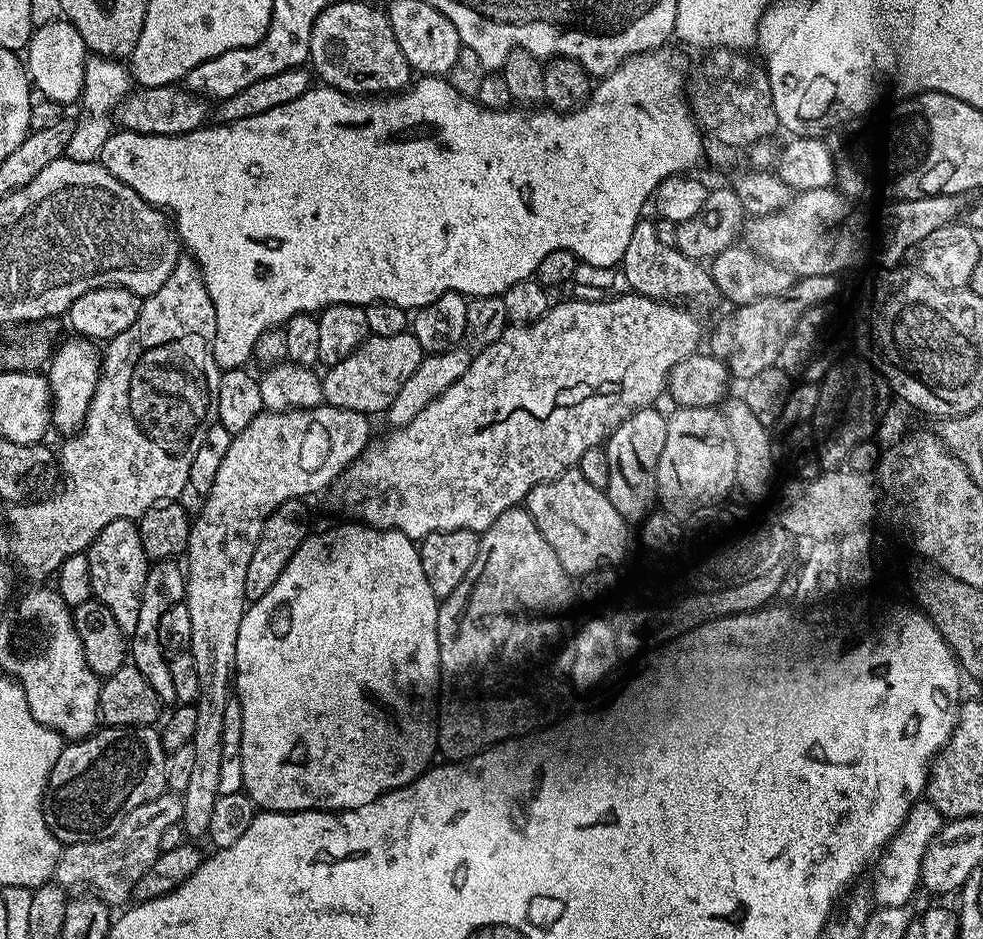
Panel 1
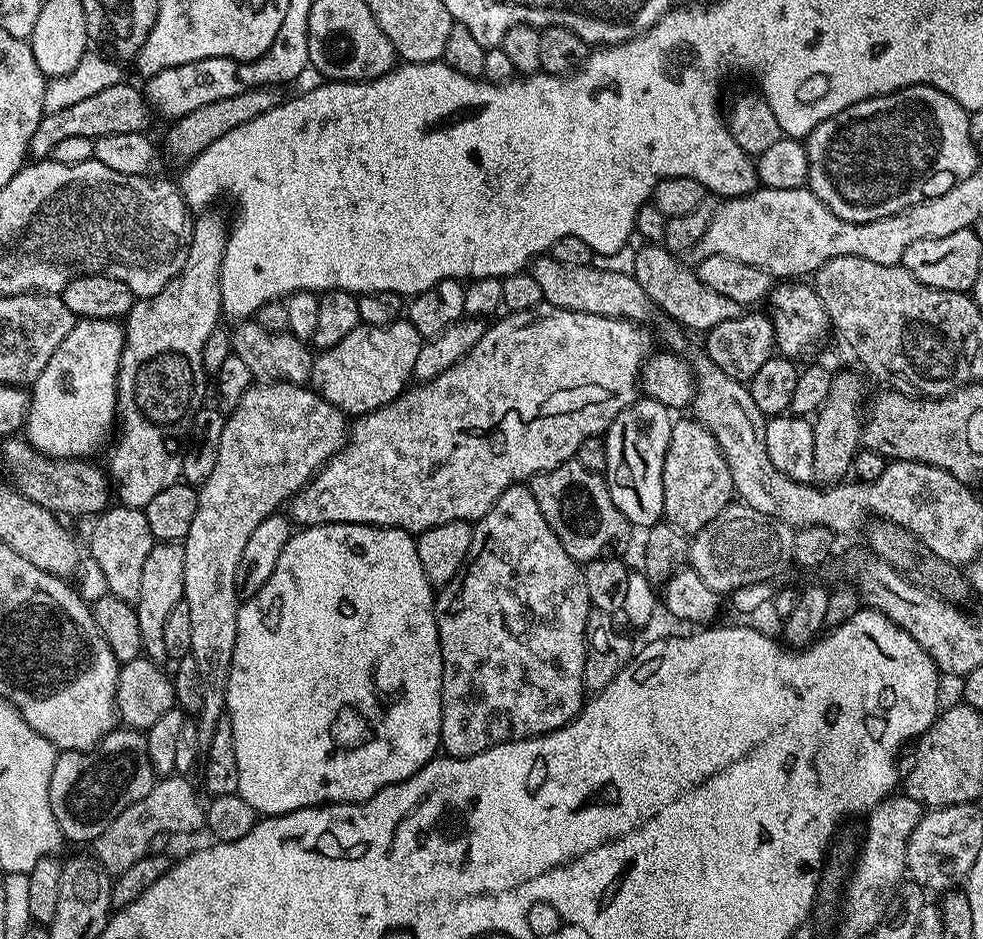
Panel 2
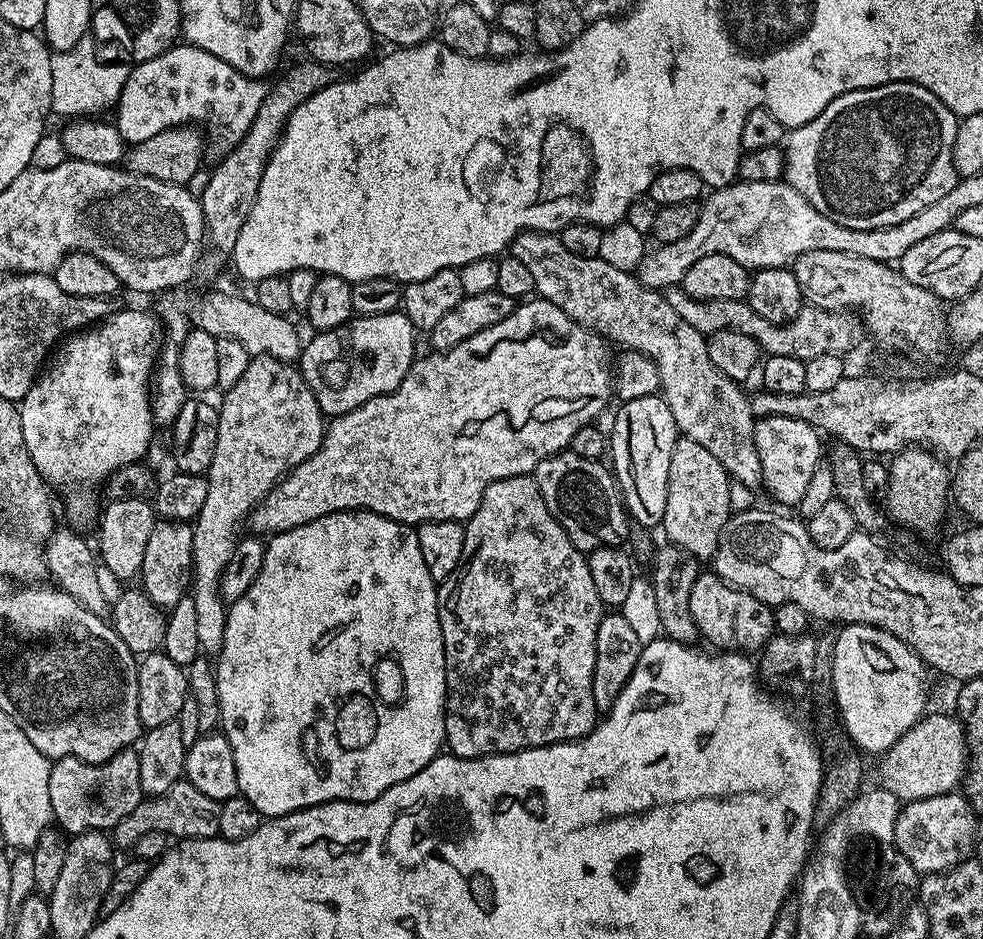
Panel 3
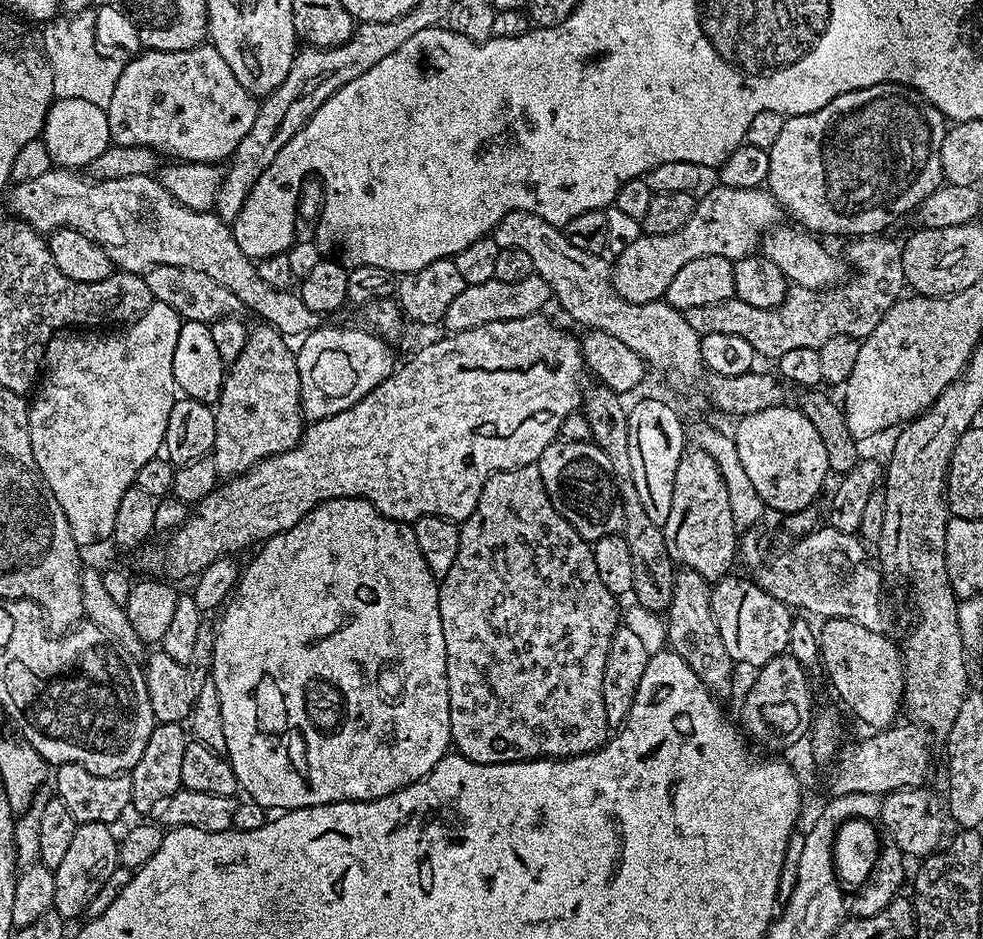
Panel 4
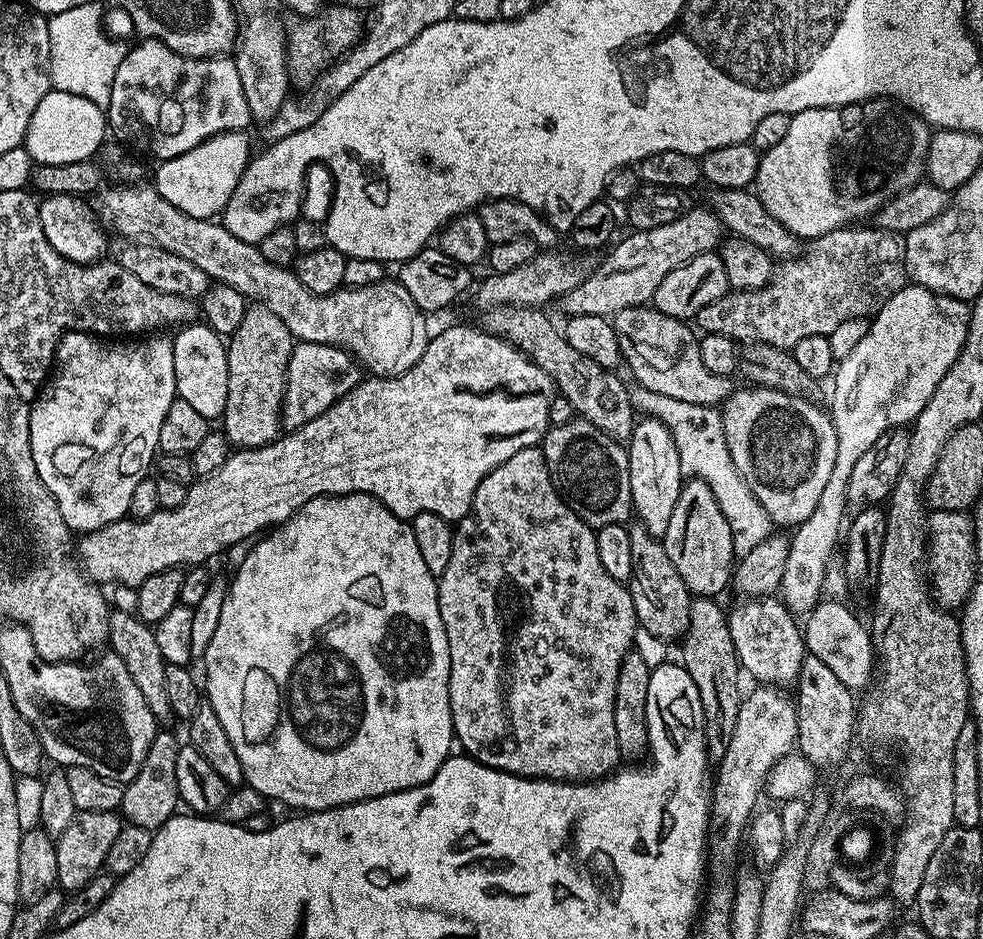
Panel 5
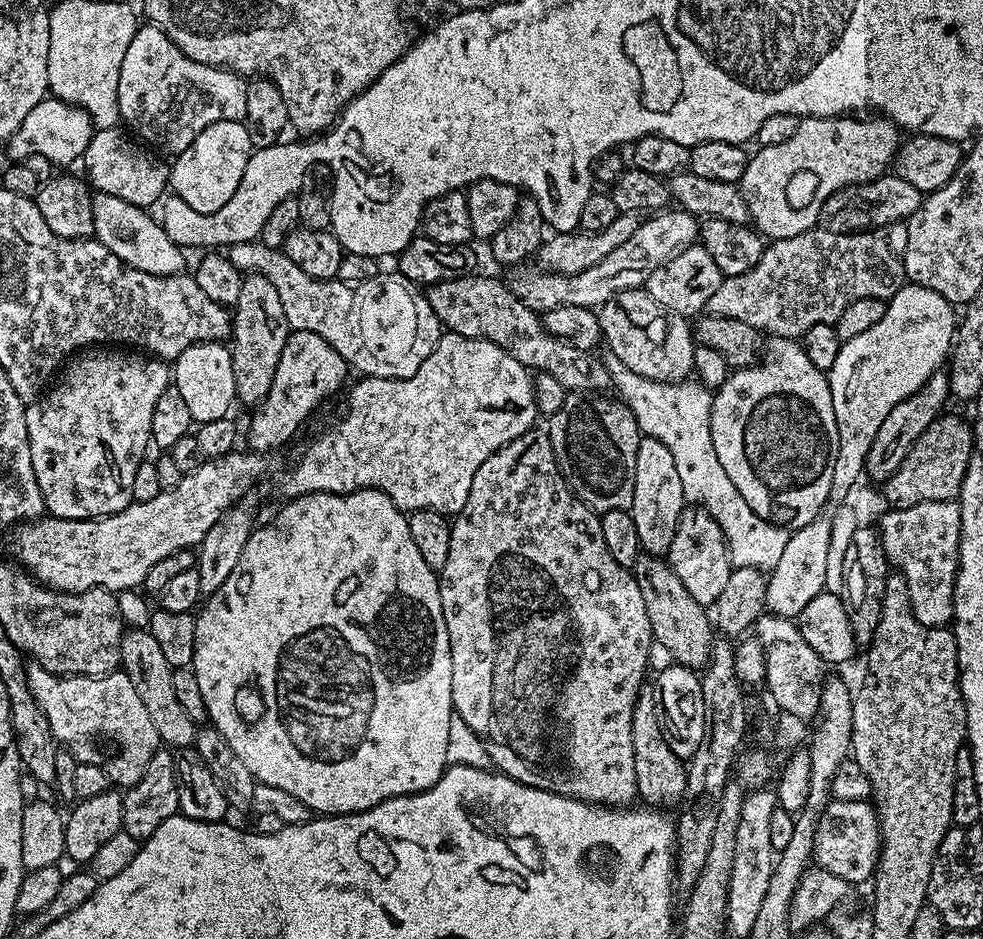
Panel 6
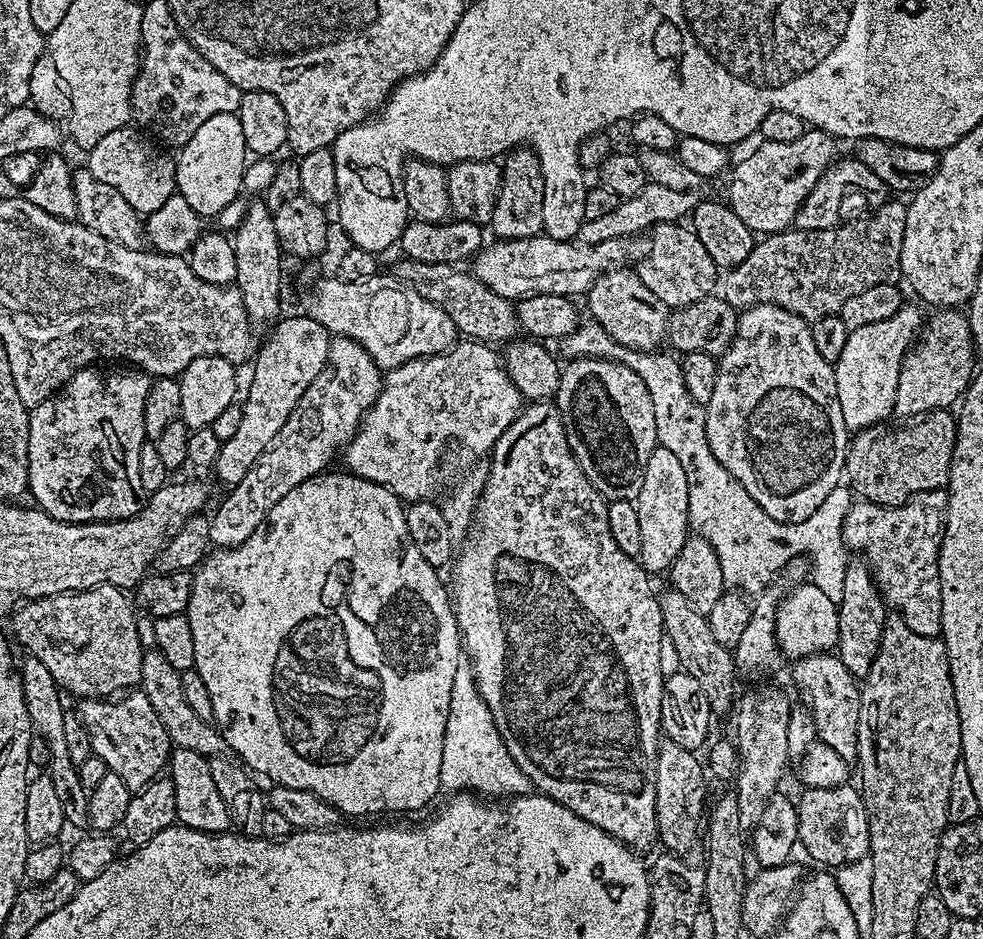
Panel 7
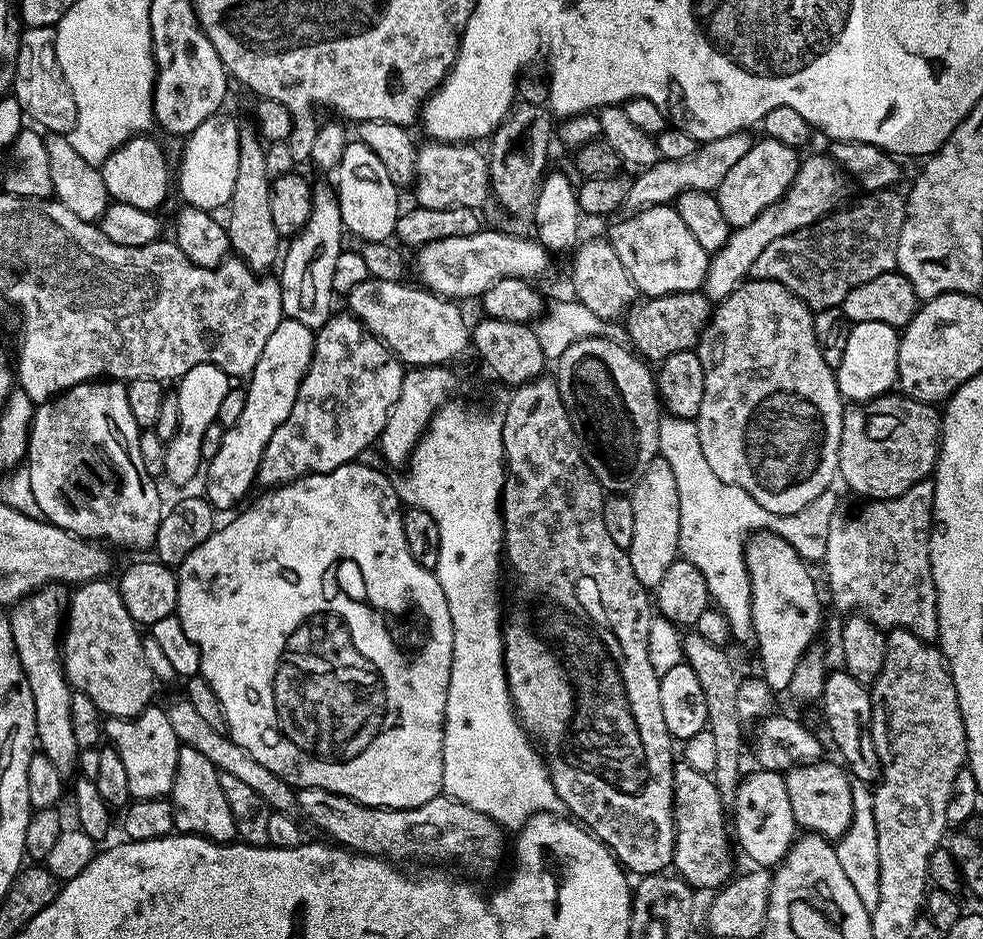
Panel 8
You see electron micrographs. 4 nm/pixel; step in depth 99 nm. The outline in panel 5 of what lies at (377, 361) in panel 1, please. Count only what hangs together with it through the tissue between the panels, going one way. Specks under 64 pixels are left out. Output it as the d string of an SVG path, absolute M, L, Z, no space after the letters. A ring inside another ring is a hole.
M297 343L292 349L288 363L282 413L283 427L295 430L306 426L306 422L330 410L330 406L334 406L334 402L338 402L338 398L345 396L361 379L361 365L352 353L344 351L343 348L335 348L332 344Z

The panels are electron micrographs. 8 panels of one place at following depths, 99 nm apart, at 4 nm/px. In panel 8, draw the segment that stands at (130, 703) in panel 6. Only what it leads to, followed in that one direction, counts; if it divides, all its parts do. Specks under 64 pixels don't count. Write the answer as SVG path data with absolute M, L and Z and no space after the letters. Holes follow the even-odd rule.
M149 706L136 716L109 719L102 728L107 743L116 749L118 758L126 765L132 800L159 800L172 794L182 745L170 726L167 711L156 707Z

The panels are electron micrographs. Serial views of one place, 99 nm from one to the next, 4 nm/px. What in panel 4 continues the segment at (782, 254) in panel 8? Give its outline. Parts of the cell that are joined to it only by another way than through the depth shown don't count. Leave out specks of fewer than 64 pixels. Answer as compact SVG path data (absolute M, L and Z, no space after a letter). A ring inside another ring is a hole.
M877 234L874 236L861 236L859 238L852 238L847 241L847 244L848 244L848 260L849 260L849 261L847 260L847 263L850 265L850 268L851 268L850 263L852 263L852 268L854 271L856 271L856 273L854 273L853 276L851 273L851 275L849 275L847 277L847 279L845 279L843 282L841 282L827 290L817 290L815 288L798 288L795 286L789 287L787 294L784 295L784 300L776 308L759 308L758 306L750 306L750 302L742 302L741 300L737 300L735 298L727 300L726 302L718 302L717 304L711 304L710 306L694 306L692 309L690 309L688 311L688 313L686 313L686 315L688 317L688 321L690 322L690 326L694 326L694 330L696 332L699 332L701 336L705 336L706 334L738 334L738 338L746 338L746 342L750 342L750 346L754 346L756 355L757 355L757 357L760 357L760 358L764 358L764 356L772 356L772 358L779 358L779 356L781 356L782 354L786 354L790 350L802 350L803 348L817 349L817 348L820 348L822 345L824 345L826 342L830 342L830 338L834 338L835 336L855 336L857 338L863 338L863 337L869 336L869 334L871 334L872 331L874 330L874 326L878 326L878 322L882 322L882 318L884 317L884 315L887 314L888 311L892 307L894 307L894 305L896 305L897 300L901 299L901 297L903 297L905 295L906 281L904 279L904 267L902 266L902 254L904 253L904 249L902 247L901 241L899 239L897 241L891 240L891 238L888 237L888 234Z

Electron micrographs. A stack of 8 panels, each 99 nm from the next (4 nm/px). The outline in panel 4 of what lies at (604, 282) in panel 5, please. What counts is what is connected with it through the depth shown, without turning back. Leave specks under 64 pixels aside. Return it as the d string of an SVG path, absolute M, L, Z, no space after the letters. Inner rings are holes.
M715 187L697 199L694 214L690 214L690 222L686 222L682 230L661 236L640 234L637 240L630 241L621 250L611 270L612 285L622 299L631 304L659 300L670 286L674 274L678 274L686 262L694 262L694 258L703 256L721 256L735 262L753 255L760 247L761 236L781 223L780 203L763 187L750 190Z

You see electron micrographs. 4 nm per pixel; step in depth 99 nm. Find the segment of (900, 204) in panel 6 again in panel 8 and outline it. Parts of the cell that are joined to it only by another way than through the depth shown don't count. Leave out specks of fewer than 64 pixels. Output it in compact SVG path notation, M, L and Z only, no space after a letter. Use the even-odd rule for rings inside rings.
M805 155L786 194L782 194L778 202L766 206L766 210L762 210L762 214L758 214L754 222L746 222L746 226L733 230L726 246L711 253L702 289L704 295L713 302L725 300L737 286L744 283L752 271L754 262L758 262L758 254L762 254L762 250L766 250L766 246L770 246L774 238L794 234L794 230L802 230L841 207L846 200L844 195L848 192L848 184L850 185L848 173L832 161L831 155Z

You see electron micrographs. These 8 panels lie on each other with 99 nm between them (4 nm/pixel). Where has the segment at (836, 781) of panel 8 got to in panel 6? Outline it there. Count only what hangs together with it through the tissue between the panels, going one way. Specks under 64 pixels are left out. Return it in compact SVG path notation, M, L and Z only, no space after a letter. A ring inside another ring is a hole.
M829 799L814 830L812 854L815 863L821 868L830 870L830 874L842 878L847 884L859 886L863 880L873 879L879 850L880 820L876 817L875 807L867 799L854 801Z

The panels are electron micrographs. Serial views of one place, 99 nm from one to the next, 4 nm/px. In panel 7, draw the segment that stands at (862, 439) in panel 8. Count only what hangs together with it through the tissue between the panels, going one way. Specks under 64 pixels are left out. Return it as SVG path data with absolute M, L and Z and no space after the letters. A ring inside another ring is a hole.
M939 408L927 416L901 423L901 428L887 428L889 425L881 422L855 433L844 458L846 480L853 493L871 504L893 508L914 494L944 488L954 458L956 421L949 409Z

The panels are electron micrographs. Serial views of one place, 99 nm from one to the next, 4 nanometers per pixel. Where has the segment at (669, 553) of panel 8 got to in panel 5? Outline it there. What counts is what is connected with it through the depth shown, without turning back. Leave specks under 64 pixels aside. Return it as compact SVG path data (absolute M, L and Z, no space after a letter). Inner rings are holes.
M640 418L633 423L632 435L626 441L628 465L630 466L630 490L635 519L652 536L663 538L666 526L670 526L670 514L674 514L674 502L682 483L682 473L678 462L678 450L674 438L662 422L651 418Z

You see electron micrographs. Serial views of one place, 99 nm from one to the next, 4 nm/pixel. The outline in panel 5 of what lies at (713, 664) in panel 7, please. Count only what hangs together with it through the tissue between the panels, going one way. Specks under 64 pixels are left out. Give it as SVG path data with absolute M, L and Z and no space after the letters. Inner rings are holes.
M638 522L628 528L630 534L630 555L634 558L630 591L636 623L646 629L654 638L662 638L666 642L679 641L690 626L690 606L693 595L686 582L678 578L678 570L674 570L674 562L670 562L670 554L666 554L661 537L652 536Z

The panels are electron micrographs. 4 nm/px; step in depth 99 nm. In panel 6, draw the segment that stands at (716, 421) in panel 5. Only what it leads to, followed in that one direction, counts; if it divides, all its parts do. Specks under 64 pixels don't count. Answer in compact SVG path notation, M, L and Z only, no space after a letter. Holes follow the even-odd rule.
M605 351L602 359L612 379L611 387L616 388L615 395L631 407L641 433L662 442L662 446L670 450L670 454L674 457L674 466L678 470L678 479L682 481L685 501L706 509L718 522L724 535L724 543L728 546L728 557L732 559L732 567L758 568L765 574L771 572L774 566L778 566L778 558L782 558L782 550L786 550L790 532L789 529L782 528L778 524L758 518L758 514L750 510L746 498L738 494L738 489L734 486L734 482L730 482L726 470L722 470L722 462L718 462L718 454L714 454L714 438L710 438L713 393L703 384L693 382L691 379L655 380L644 378L642 374L634 374L634 370L630 370L630 366L626 366L626 362L622 362L622 358L618 358L618 354L613 352Z

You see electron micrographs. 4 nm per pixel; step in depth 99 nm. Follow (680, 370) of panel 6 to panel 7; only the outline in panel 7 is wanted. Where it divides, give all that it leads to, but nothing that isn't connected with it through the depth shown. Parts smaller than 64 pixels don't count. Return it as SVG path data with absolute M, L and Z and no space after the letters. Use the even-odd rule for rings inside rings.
M622 267L603 272L588 288L587 300L588 312L592 315L589 317L602 326L614 342L622 342L622 346L630 346L639 352L659 349L660 343L665 343L670 309L656 297L654 290L644 285L635 271Z

